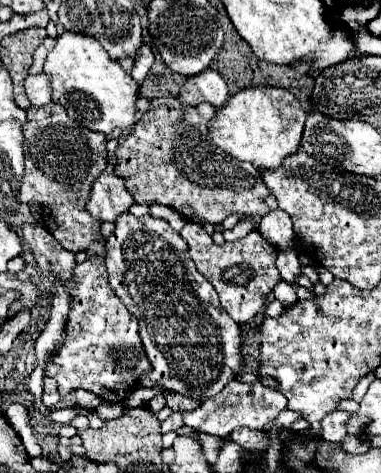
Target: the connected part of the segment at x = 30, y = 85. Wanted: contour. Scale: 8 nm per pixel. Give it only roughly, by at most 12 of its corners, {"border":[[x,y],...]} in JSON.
{"border":[[46,74],[24,80],[30,104],[44,106],[52,102]]}

